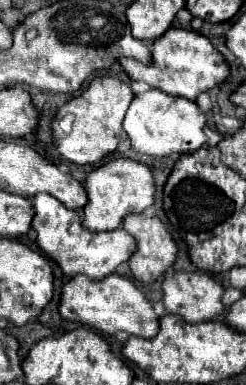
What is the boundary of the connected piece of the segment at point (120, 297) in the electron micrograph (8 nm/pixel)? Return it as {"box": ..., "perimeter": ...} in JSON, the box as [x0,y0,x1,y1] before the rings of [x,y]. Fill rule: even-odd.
{"box":[58,275,158,337],"perimeter":[[[76,275],[70,281],[62,285],[58,311],[62,319],[80,323],[88,329],[94,329],[102,335],[116,335],[116,333],[128,333],[136,337],[156,337],[158,333],[158,317],[144,297],[144,293],[126,277],[110,275],[102,281],[92,281],[86,275]]]}

